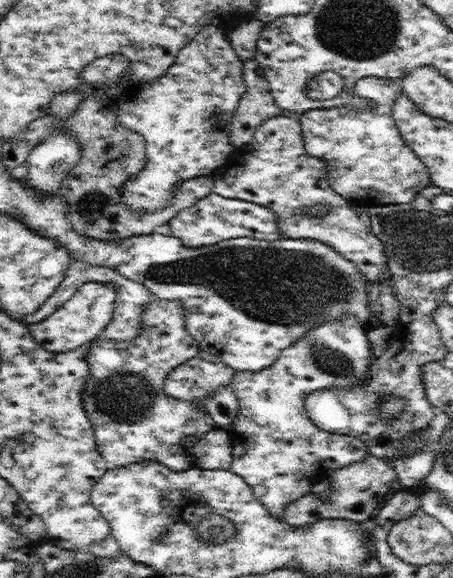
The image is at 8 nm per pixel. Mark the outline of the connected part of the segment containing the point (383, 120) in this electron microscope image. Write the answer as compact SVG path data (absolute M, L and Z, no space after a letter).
M363 77L357 79L353 95L373 101L371 109L329 107L305 111L295 117L301 125L305 151L315 159L325 161L329 189L335 195L341 195L347 203L355 203L363 209L405 205L429 185L429 169L415 151L405 145L391 119L391 107L401 93L403 89L397 81Z

